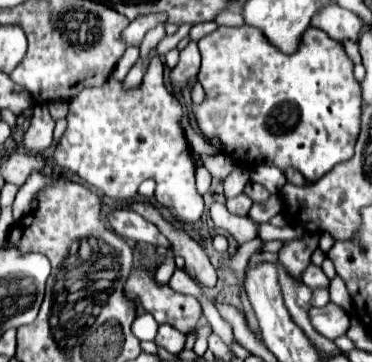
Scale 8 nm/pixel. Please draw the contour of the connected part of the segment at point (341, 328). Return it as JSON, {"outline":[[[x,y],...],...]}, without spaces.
{"outline":[[[328,303],[324,307],[312,307],[310,321],[312,321],[314,329],[320,335],[326,335],[328,339],[336,339],[336,337],[344,335],[350,327],[348,313],[336,303]]]}

